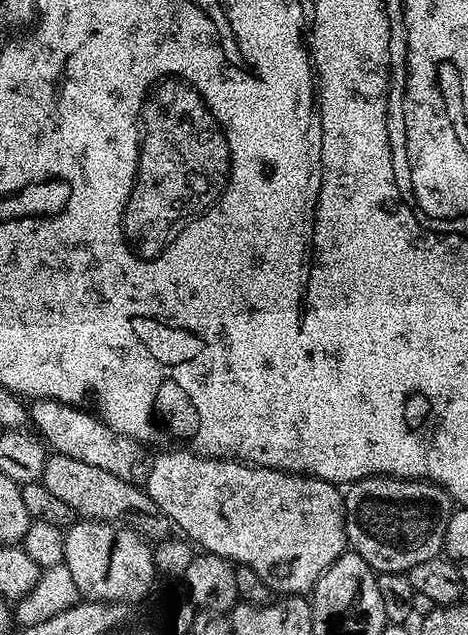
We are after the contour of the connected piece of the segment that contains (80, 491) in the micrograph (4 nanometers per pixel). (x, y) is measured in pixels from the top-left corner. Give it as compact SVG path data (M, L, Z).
M52 452L46 458L41 483L49 493L67 503L74 514L84 520L126 525L151 539L159 539L168 534L168 518L147 496L144 488L136 482L119 479L109 471L88 466L87 463L72 459L71 456Z

